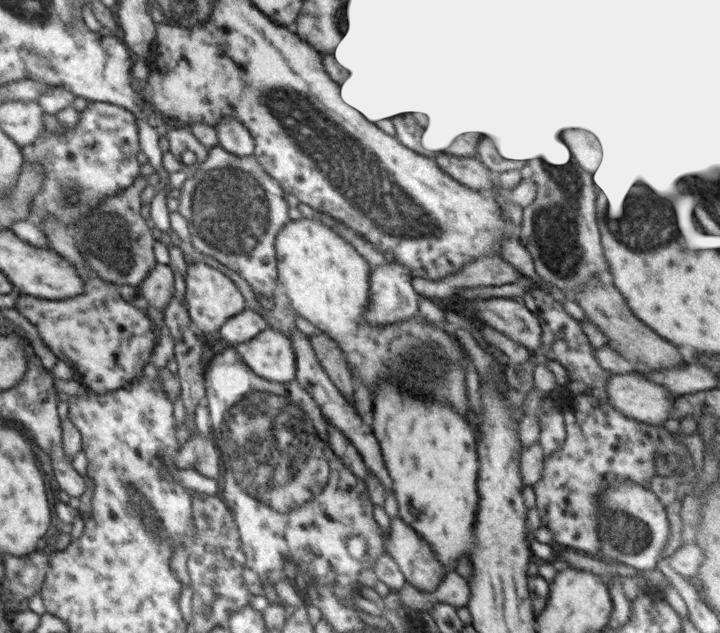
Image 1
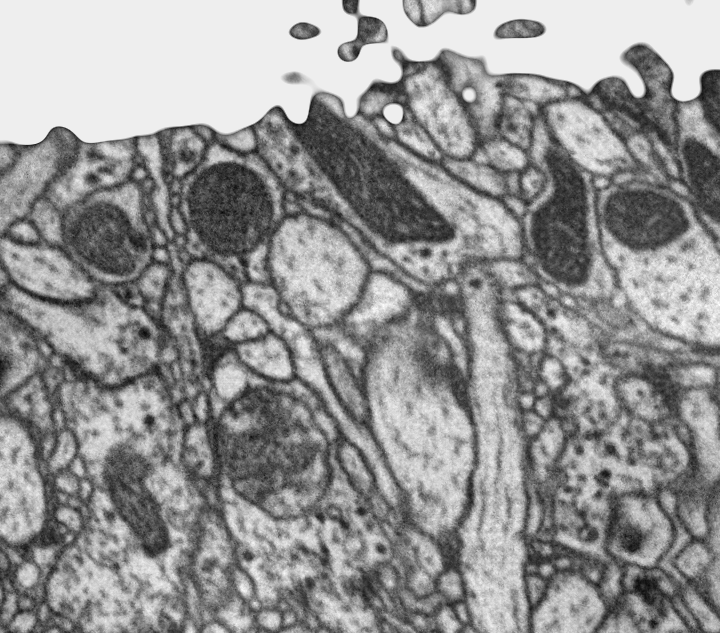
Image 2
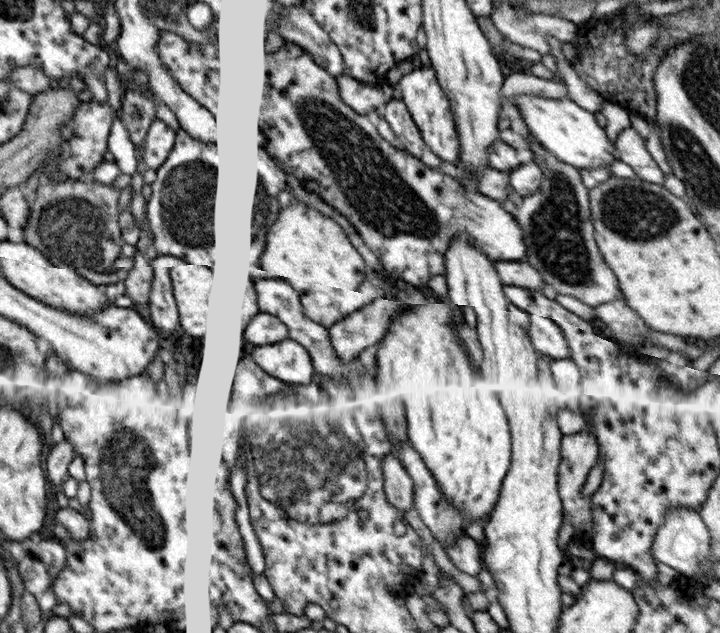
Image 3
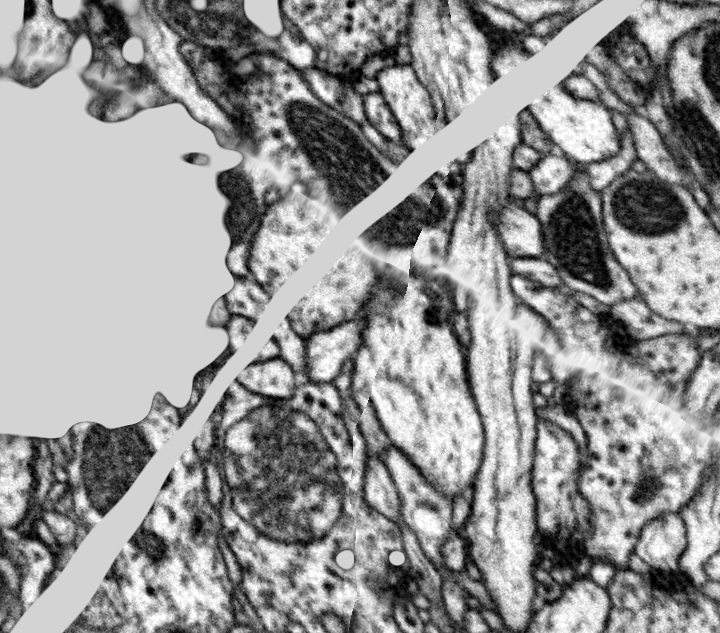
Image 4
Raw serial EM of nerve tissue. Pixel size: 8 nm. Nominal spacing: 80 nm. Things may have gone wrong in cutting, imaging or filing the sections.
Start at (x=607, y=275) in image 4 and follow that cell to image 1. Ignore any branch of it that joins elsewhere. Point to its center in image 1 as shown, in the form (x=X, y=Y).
(x=560, y=231)

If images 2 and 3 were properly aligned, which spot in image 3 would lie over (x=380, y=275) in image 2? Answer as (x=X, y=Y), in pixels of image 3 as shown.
(x=375, y=274)

